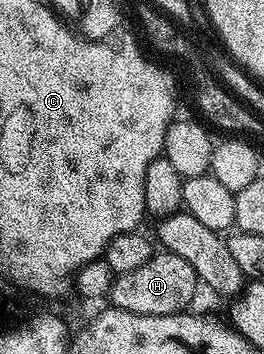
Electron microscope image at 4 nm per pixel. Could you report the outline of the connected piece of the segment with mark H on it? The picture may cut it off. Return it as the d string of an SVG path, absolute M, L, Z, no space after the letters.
M158 251L147 264L115 276L108 301L111 306L133 315L170 316L185 312L199 287L198 276L186 259L174 253Z

